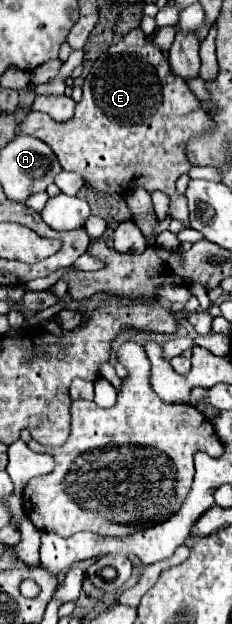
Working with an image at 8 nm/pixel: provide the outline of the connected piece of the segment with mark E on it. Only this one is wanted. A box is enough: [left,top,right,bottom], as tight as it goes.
[21,28,215,222]

